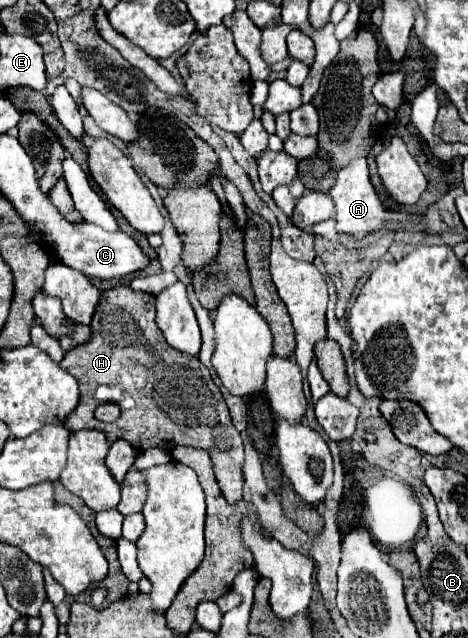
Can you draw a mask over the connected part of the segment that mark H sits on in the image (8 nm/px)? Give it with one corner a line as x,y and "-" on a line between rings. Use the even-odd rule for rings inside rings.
122,285
102,291
90,323
92,337
72,347
60,363
80,385
80,403
64,425
68,431
100,429
110,443
124,439
138,451
150,447
172,451
178,445
206,449
224,499
238,503
244,495
244,447
230,421
226,401
198,357
178,353
166,343
154,315
154,295
150,293
-
102,403
120,405
122,417
114,423
98,421
94,409

